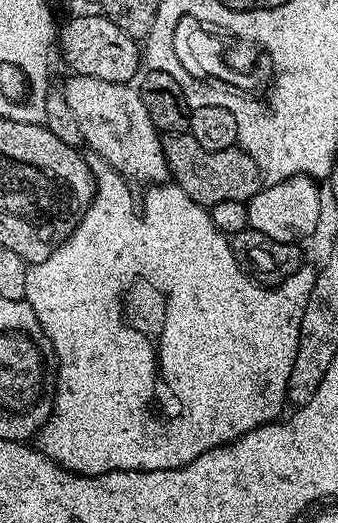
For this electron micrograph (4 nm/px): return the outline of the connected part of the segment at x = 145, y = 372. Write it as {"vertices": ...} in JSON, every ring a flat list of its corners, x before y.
{"vertices":[[97,156,90,158,91,174,95,176,95,198,91,201,90,207,85,211,85,215,81,219,81,223,76,227,67,239,61,242,57,248,49,255,49,259,45,259,45,263,37,263,30,266,25,275,25,300,28,305,33,307,33,311,37,315,37,319,41,323,41,327,45,331,45,335,53,343,53,351,57,362,57,372,55,375,55,408,46,425,42,425,37,434,37,448,49,459,53,459,63,469,68,469,70,473,77,473,81,477,96,477,102,473,112,473,113,471,165,471,166,469,180,469,189,463,193,463,193,459,197,459,201,455,205,455,210,449,215,449,219,445,226,445,232,441,238,441,244,433,250,429,257,428,258,425,268,424,280,416,283,405,287,401,287,384,289,383,289,375,293,371,293,363,297,355,297,347,299,346,299,336,301,335,301,319,305,315,305,303,301,301,287,301,291,295,303,295,303,293,311,293,315,286,315,278,317,276,316,266,311,263,304,263,296,273,289,275,289,279,285,279,280,285,271,287,271,301,279,301,279,309,263,309,263,293,255,293,255,289,259,286,259,282,252,281,242,269,235,263,235,256,231,250,231,242,228,234,220,232,210,212,204,206,198,205,193,199,189,199,189,195,185,195,185,191,181,191,181,187,174,183,160,183,150,186,146,190,147,193,143,197,143,213,135,210,135,201,131,198,129,182,122,173,112,167,107,161,102,161]]}

